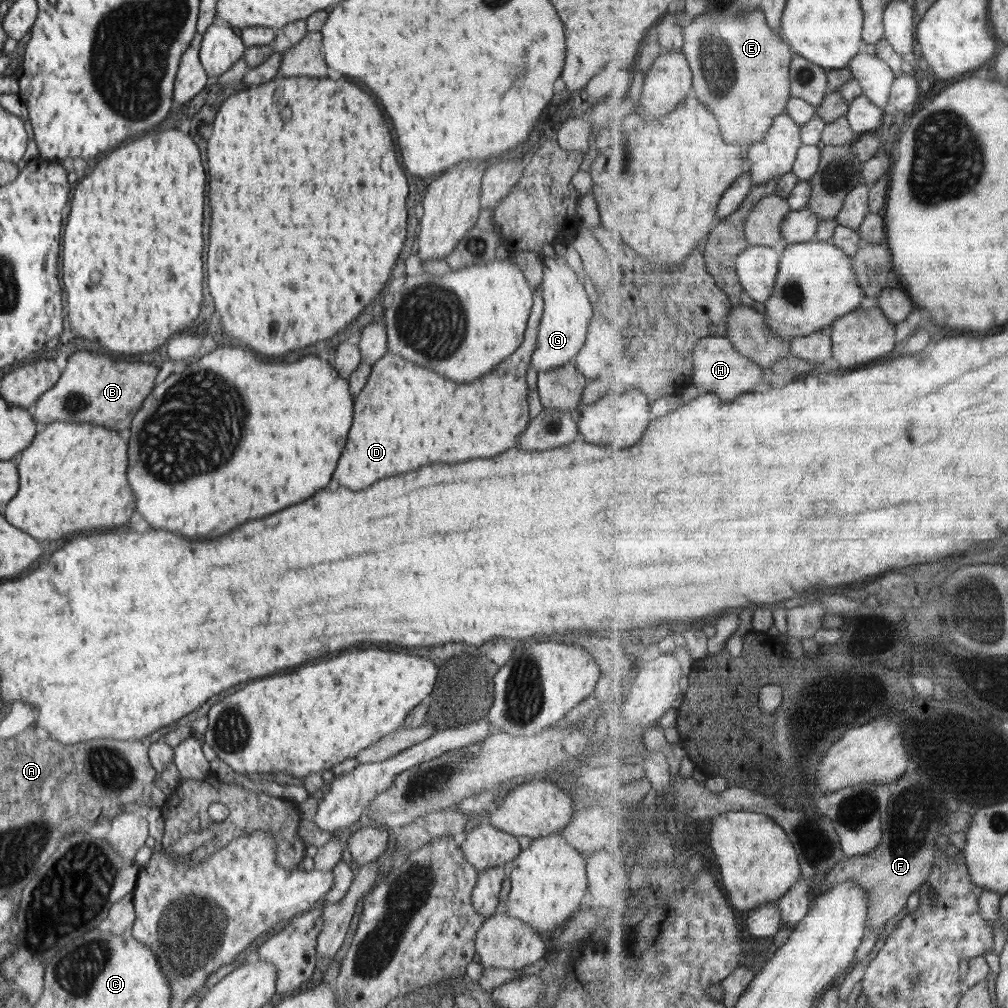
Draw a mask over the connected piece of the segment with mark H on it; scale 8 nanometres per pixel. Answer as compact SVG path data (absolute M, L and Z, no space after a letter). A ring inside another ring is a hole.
M706 337L696 345L695 348L695 385L703 392L716 392L724 400L736 400L743 394L756 390L764 377L764 367L752 360L749 356L742 354L735 342L728 337Z

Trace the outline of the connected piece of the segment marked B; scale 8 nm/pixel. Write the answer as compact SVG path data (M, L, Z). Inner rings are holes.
M76 352L68 358L68 366L57 383L35 402L33 419L40 427L60 420L88 422L106 426L110 430L124 430L130 426L132 416L136 410L140 410L144 398L154 388L156 374L158 368L152 364L114 362L106 356L92 356L90 352L84 356L84 352Z

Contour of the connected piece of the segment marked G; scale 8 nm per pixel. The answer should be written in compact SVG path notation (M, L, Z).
M556 254L554 259L546 258L543 273L541 283L543 313L537 330L536 348L533 350L530 364L538 373L572 362L584 346L588 325L595 310L593 286L583 285L576 272L562 256Z

